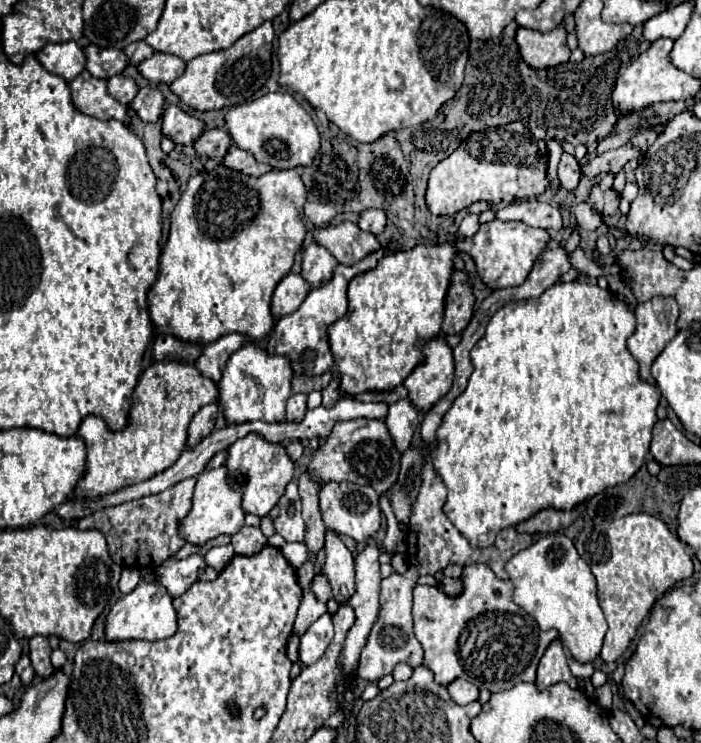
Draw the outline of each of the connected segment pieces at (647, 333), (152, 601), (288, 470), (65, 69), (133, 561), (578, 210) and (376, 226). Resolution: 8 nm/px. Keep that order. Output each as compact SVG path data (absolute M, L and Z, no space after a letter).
M653 296L647 302L637 304L635 308L635 316L637 316L637 328L635 332L629 336L627 340L627 348L633 354L635 360L639 360L639 368L641 368L641 378L647 380L649 384L655 384L655 380L651 378L651 364L653 360L661 354L661 350L665 348L665 344L677 334L677 318L679 318L679 304L675 298L671 296Z
M139 582L137 588L125 594L107 614L105 622L105 638L107 640L163 640L177 632L177 612L173 608L173 596L169 596L167 588L157 582Z
M255 432L229 446L225 466L229 470L229 484L243 494L243 510L257 516L265 516L277 504L295 474L295 462L289 458L285 446L261 440Z
M75 40L47 44L37 52L37 58L49 72L65 78L67 82L71 82L85 70L85 52Z
M185 478L173 488L167 488L161 494L145 496L139 500L131 500L113 508L103 508L101 512L95 512L87 518L83 518L77 526L81 530L97 528L105 534L111 558L121 566L131 568L159 568L169 556L173 556L179 548L183 548L187 542L179 534L181 520L189 514L189 508L193 506L193 488L197 480Z
M589 202L577 204L573 212L575 212L575 218L577 218L577 224L579 224L581 228L585 228L585 230L597 230L597 228L603 224L599 212L597 212Z
M365 210L361 216L359 216L359 228L365 230L365 232L371 232L371 234L381 234L383 228L385 228L385 212L381 210Z

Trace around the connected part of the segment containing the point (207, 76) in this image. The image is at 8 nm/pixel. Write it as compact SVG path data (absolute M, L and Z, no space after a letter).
M265 22L253 32L241 36L231 48L201 54L187 62L185 74L171 84L171 90L191 108L219 110L243 104L259 92L271 74L271 50L273 50L273 22Z

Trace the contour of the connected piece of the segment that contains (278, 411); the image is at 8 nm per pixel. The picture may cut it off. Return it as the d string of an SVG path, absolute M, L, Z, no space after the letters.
M245 342L229 360L219 380L219 402L223 414L231 424L243 424L249 420L281 422L285 420L285 404L291 396L293 370L287 356L269 354L257 342Z

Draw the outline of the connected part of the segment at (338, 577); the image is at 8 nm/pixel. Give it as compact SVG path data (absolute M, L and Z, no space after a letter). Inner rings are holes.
M331 530L325 532L325 564L321 572L331 584L333 598L339 604L349 602L355 592L355 560L343 540Z

